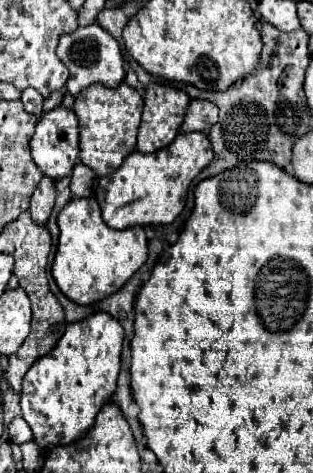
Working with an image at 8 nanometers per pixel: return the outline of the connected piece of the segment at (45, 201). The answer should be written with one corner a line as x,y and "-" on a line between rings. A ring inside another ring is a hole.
44,176
32,196
32,204
30,204
30,214
32,220
38,224
46,224
52,208
54,208
54,200
56,200
56,186
54,180
50,180
48,176

